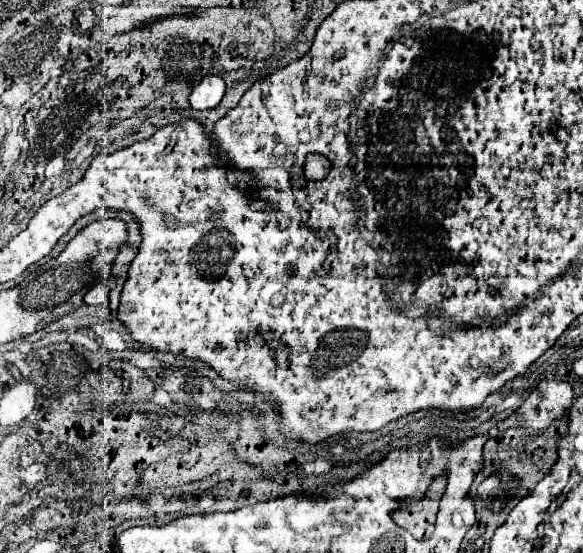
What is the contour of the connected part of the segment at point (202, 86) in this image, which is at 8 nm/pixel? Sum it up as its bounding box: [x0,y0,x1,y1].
[189,74,225,110]

